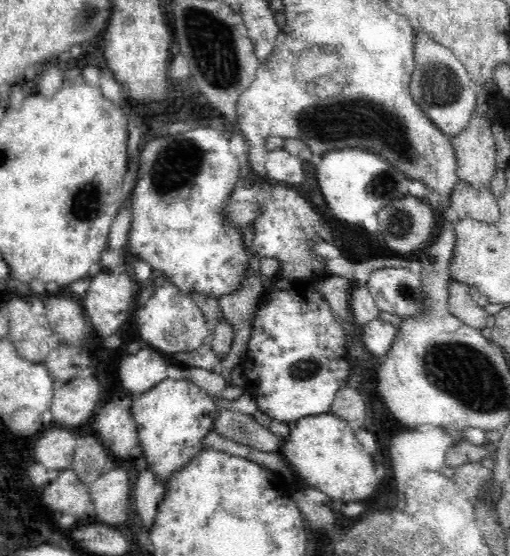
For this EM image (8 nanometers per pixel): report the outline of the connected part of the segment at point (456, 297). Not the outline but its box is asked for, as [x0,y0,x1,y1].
[450,280,490,330]

